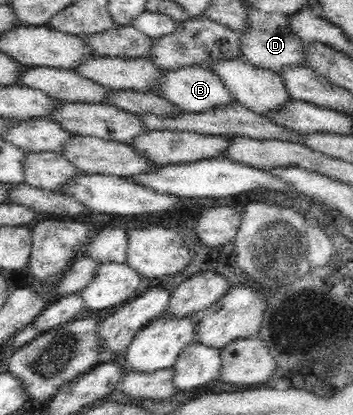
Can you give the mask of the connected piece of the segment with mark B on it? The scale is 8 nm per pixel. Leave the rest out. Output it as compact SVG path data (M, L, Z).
M192 65L165 71L158 94L176 103L185 112L200 113L226 108L236 100L221 77L205 65Z

